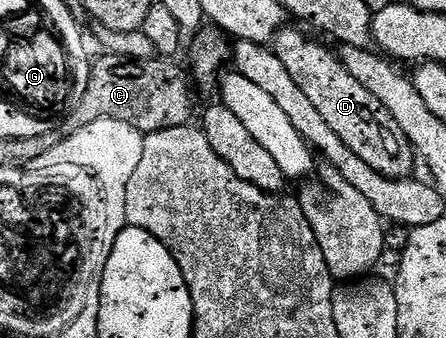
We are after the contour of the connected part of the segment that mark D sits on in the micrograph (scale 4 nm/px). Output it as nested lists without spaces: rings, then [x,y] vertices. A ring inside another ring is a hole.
[[[285,27],[274,38],[274,52],[293,76],[294,83],[305,92],[305,96],[309,96],[310,103],[321,112],[322,119],[354,155],[387,178],[413,176],[418,158],[405,131],[394,115],[346,70],[334,51],[332,53],[296,29]]]

